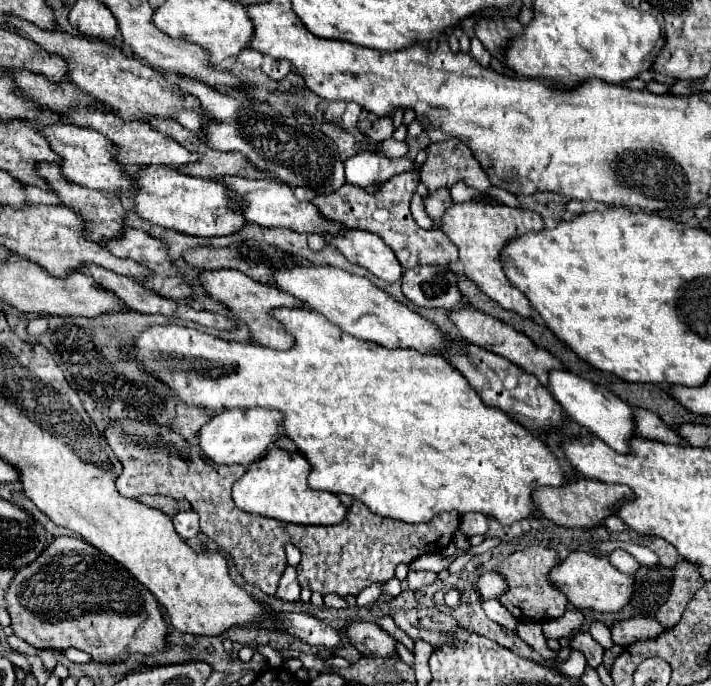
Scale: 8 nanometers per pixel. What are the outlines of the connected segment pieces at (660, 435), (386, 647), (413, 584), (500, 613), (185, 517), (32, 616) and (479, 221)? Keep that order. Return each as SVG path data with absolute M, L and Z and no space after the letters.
M636 408L634 410L634 416L636 416L636 432L638 436L646 438L646 440L658 440L658 442L672 442L672 444L684 444L682 436L678 436L676 428L670 428L668 424L664 424L660 420L658 414L654 412L648 412L648 410L642 410L642 408Z
M352 622L346 626L346 636L364 656L396 656L396 640L376 622Z
M408 570L408 578L406 578L410 590L420 590L420 588L432 584L434 580L436 580L436 574L434 572L424 572L424 570L418 570L418 572Z
M480 598L480 604L482 604L482 608L484 608L484 612L486 612L486 616L488 616L490 620L498 622L500 626L504 626L504 628L508 628L508 630L516 630L518 620L516 620L498 600Z
M188 510L188 512L178 512L174 518L174 528L176 532L180 534L180 538L188 540L188 538L194 538L198 536L200 532L200 526L198 526L198 514L194 510Z
M54 538L32 564L18 570L14 582L6 590L6 602L12 616L14 634L38 650L78 648L88 652L96 662L118 664L124 662L130 654L148 656L164 652L168 648L168 626L154 594L116 560L80 538Z
M464 202L464 204L452 204L446 214L442 216L442 226L440 230L458 246L460 250L460 260L464 264L464 274L478 284L478 288L490 296L492 300L496 300L502 308L512 310L524 318L532 318L534 316L534 308L530 304L530 300L510 284L510 280L504 274L504 266L500 260L502 248L528 232L542 232L544 230L544 220L532 212L532 210L524 210L524 208L510 208L504 204L484 204L484 202Z

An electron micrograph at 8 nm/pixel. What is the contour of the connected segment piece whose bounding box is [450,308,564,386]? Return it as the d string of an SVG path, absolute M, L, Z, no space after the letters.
M458 308L458 310L450 312L450 320L454 322L454 326L458 328L458 332L460 332L470 344L476 344L476 346L480 346L480 348L484 348L484 350L488 350L488 352L492 352L492 354L504 356L504 358L510 360L512 364L520 366L524 372L534 374L534 376L540 380L540 384L544 384L544 386L548 384L548 372L552 372L554 368L562 368L562 370L564 370L562 362L560 362L554 354L550 354L546 348L536 346L536 344L534 344L528 336L524 336L522 332L516 332L512 326L508 326L508 324L504 324L504 322L492 318L492 316L486 316L484 312L478 312L476 308Z

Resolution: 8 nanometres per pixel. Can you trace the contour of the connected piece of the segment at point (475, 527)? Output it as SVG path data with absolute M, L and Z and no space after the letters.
M468 514L460 518L460 532L464 536L474 536L474 534L484 534L488 530L488 518L482 514Z

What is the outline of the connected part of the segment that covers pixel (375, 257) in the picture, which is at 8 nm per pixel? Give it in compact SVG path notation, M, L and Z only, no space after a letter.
M346 230L340 236L326 234L324 240L334 244L350 262L364 266L386 282L396 282L402 278L402 264L378 234L366 230Z

